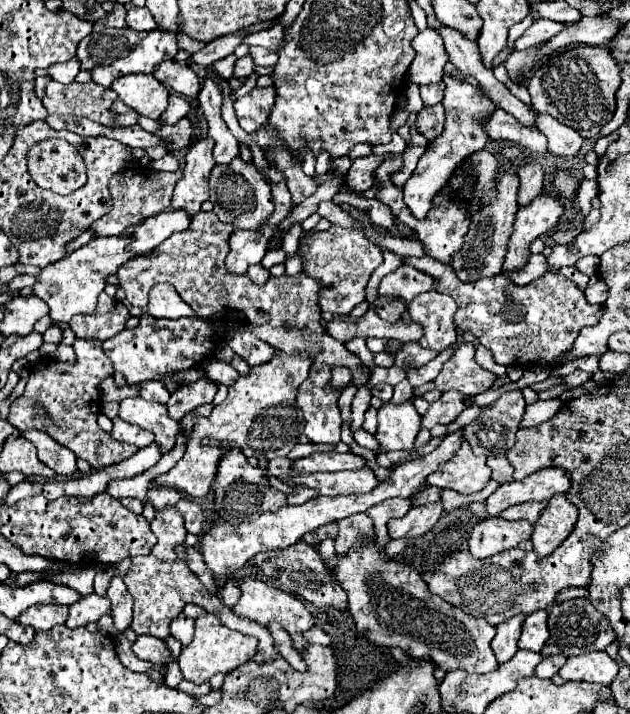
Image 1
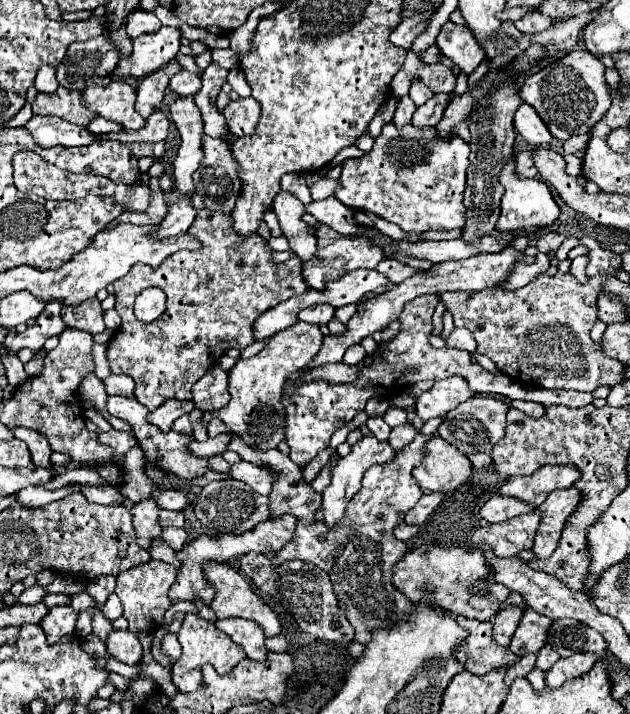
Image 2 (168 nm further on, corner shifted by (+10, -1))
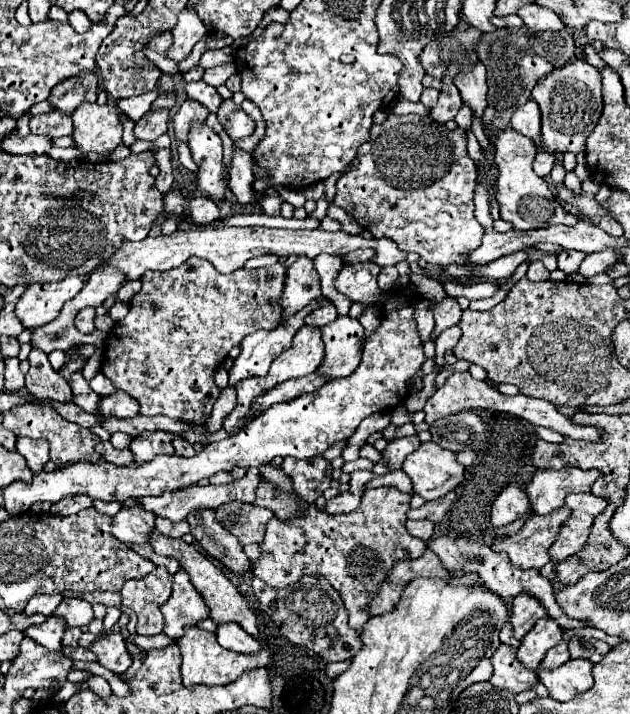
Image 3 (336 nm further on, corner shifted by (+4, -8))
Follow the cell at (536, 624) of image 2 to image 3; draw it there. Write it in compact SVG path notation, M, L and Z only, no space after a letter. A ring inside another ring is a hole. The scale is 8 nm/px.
M544 617L522 639L516 657L524 667L536 671L540 667L544 655L548 653L548 649L552 649L560 641L562 641L562 627L558 623L554 623L554 619Z

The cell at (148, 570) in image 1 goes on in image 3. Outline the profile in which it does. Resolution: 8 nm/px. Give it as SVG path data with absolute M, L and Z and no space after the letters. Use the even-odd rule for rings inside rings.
M156 567L142 581L126 581L120 595L122 603L132 609L138 617L138 635L158 635L162 633L164 619L160 615L160 605L166 603L172 591L172 575L166 567Z

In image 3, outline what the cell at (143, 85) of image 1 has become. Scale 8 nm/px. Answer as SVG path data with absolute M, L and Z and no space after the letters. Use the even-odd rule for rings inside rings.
M82 103L72 113L74 147L82 153L112 153L122 143L118 105Z

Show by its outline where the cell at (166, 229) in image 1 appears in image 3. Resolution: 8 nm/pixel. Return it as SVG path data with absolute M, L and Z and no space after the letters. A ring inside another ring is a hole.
M196 197L190 201L188 207L190 207L190 221L194 225L204 227L204 225L210 225L220 219L220 207L210 197Z

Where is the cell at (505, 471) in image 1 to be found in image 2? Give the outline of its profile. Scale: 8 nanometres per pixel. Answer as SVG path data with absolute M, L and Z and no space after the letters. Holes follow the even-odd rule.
M476 452L476 454L470 454L468 458L470 458L470 462L472 462L472 466L474 466L476 470L480 470L480 468L490 468L490 466L492 466L492 456L490 456L490 454L480 454L480 452Z

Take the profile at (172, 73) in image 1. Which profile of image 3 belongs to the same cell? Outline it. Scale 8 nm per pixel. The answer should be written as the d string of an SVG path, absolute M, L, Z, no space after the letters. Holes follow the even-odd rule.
M204 81L188 83L186 85L186 95L188 95L188 99L194 99L194 101L200 101L202 105L206 105L212 113L216 113L220 103L222 103L222 97L218 95L218 91L214 87L206 85Z

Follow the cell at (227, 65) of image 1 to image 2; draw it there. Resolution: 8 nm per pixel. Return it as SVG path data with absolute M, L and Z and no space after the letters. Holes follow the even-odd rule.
M228 48L228 50L214 50L212 52L212 62L216 62L218 66L222 66L226 70L232 70L232 68L238 68L240 58Z

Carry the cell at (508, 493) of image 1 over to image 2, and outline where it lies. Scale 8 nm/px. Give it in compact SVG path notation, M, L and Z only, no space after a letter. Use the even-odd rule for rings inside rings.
M542 466L530 476L510 478L498 488L498 494L524 500L538 508L552 490L570 488L578 478L580 472L574 466Z

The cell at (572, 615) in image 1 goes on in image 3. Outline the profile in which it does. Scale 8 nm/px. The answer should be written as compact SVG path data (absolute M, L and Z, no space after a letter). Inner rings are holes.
M572 637L568 641L570 641L570 657L572 659L588 659L592 663L598 663L610 651L610 647L598 639Z

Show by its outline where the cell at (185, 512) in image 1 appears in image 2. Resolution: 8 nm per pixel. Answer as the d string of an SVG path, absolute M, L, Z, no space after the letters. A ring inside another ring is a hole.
M162 510L160 512L160 524L162 526L184 526L184 516L182 512L170 512L170 510Z

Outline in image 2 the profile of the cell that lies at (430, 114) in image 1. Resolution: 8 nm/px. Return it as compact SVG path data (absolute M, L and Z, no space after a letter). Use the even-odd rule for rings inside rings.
M434 94L426 104L418 106L416 112L414 112L414 118L412 118L412 124L416 128L422 128L422 126L436 126L444 114L444 108L450 100L450 94Z

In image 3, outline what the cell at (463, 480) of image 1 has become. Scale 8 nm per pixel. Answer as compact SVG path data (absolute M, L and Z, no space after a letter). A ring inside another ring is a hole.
M428 441L410 453L402 465L402 471L412 479L414 493L424 499L438 499L464 477L464 467L456 461L456 455Z

